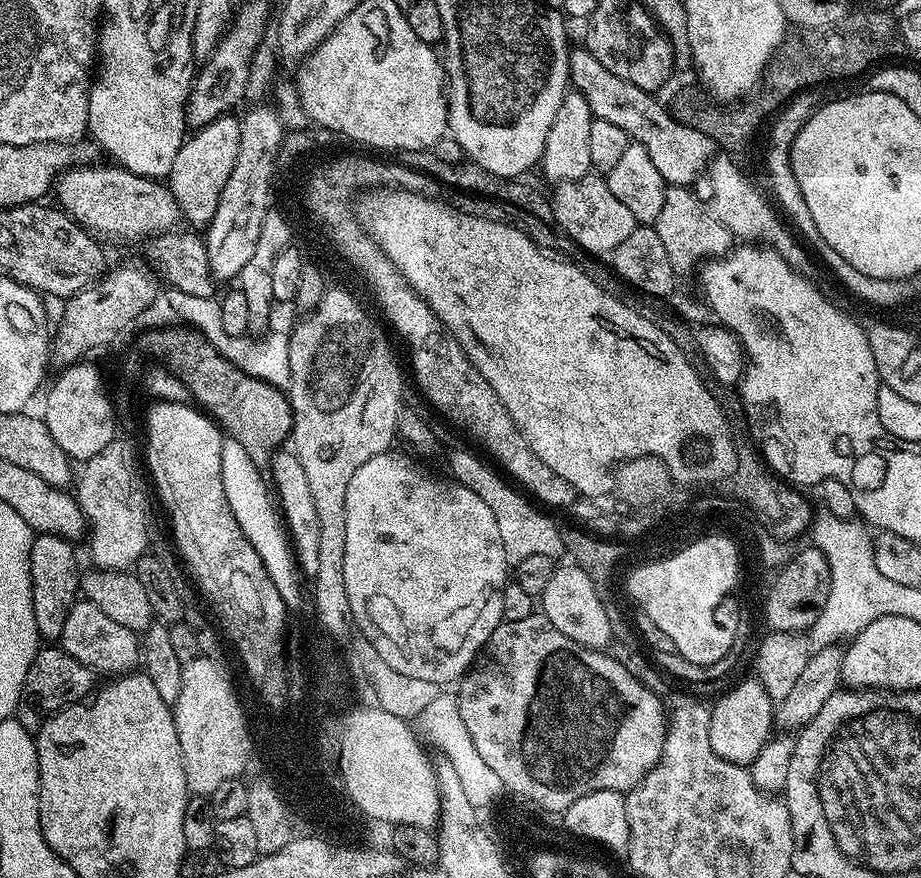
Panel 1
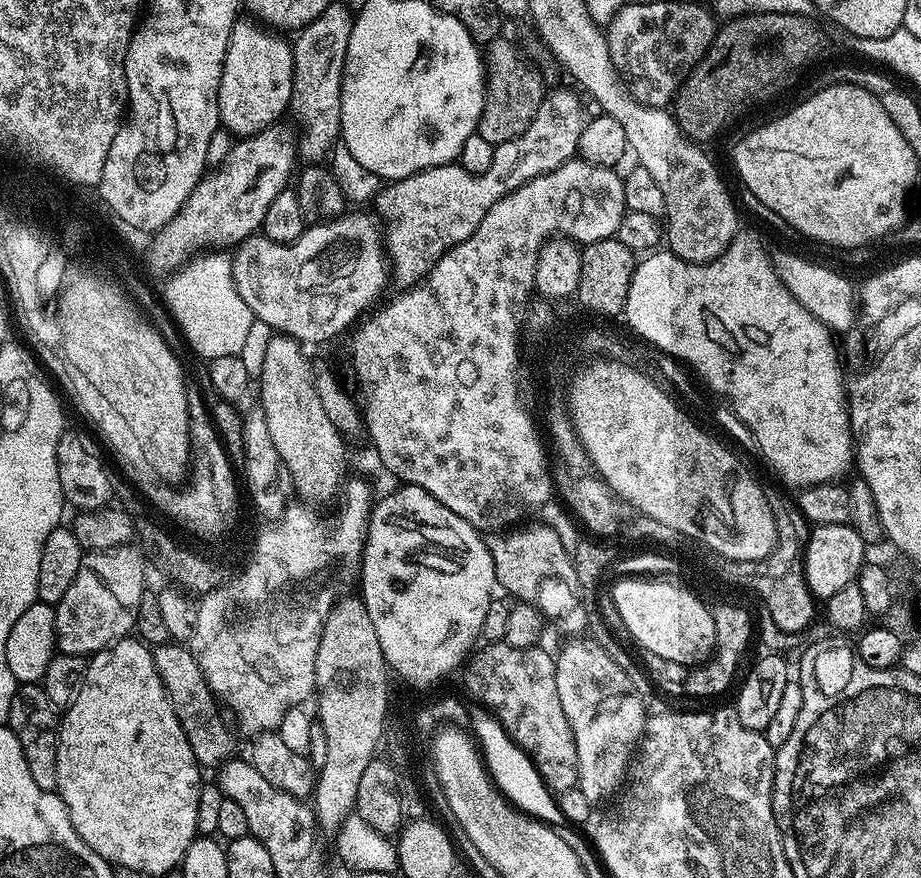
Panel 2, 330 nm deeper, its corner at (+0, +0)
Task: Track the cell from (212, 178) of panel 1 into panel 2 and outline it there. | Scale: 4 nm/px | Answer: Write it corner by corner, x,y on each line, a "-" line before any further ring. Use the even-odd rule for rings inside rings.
237,19
232,28
218,86
220,123
223,131
231,132
236,138
266,130
283,117
280,116
283,112
285,115
289,111
294,74
292,44
280,37
283,35
273,34
259,23
244,19

